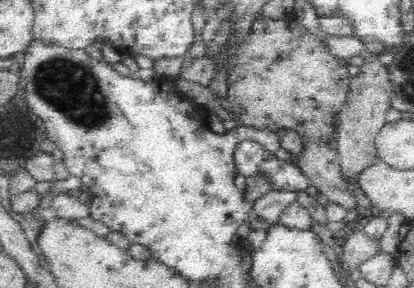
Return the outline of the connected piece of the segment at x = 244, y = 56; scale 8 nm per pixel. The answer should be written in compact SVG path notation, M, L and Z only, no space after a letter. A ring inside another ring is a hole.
M257 18L253 24L253 35L245 45L239 49L239 63L228 75L228 102L241 121L241 125L258 130L269 130L277 133L279 129L295 130L304 139L304 150L298 157L298 169L314 185L320 193L327 197L329 203L341 206L347 211L359 209L357 197L347 188L337 157L336 148L329 148L325 144L327 133L336 129L337 114L342 110L348 97L348 85L351 77L348 67L343 61L338 61L327 52L324 44L315 36L307 33L297 20L282 18L281 20L263 20Z

